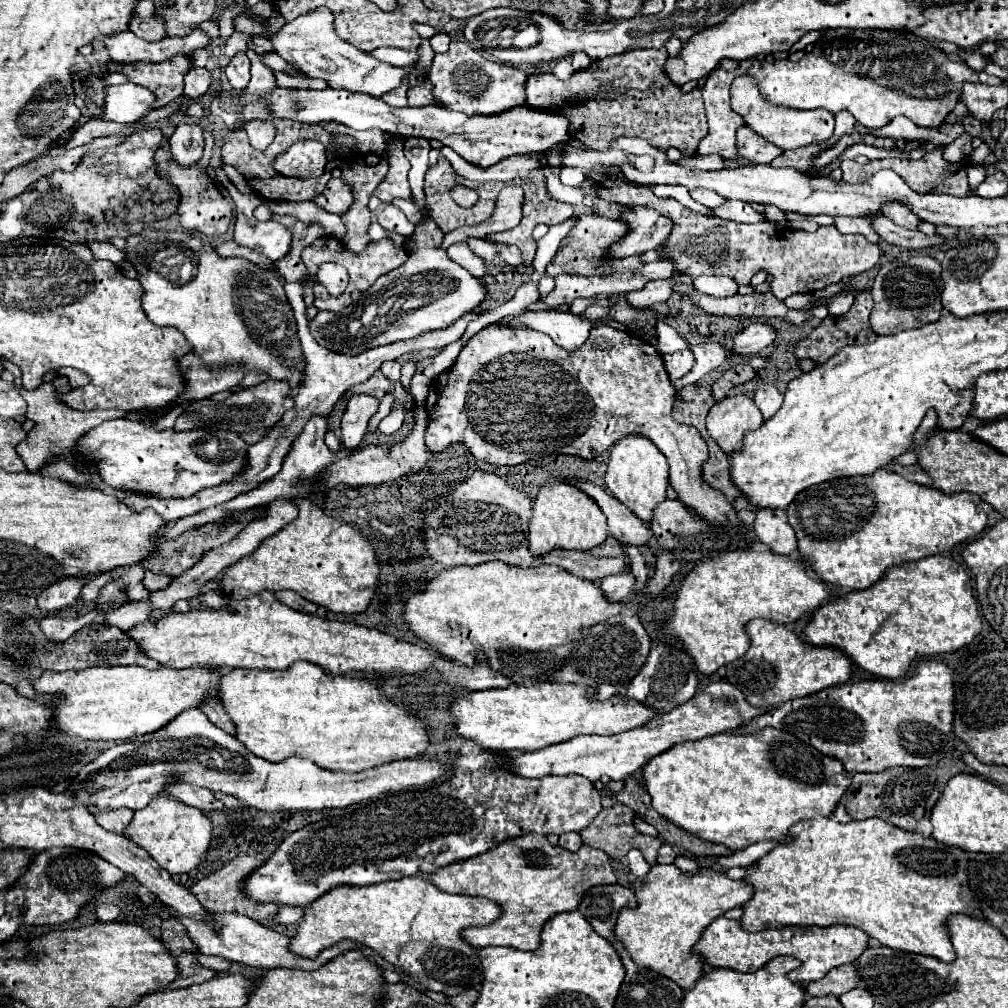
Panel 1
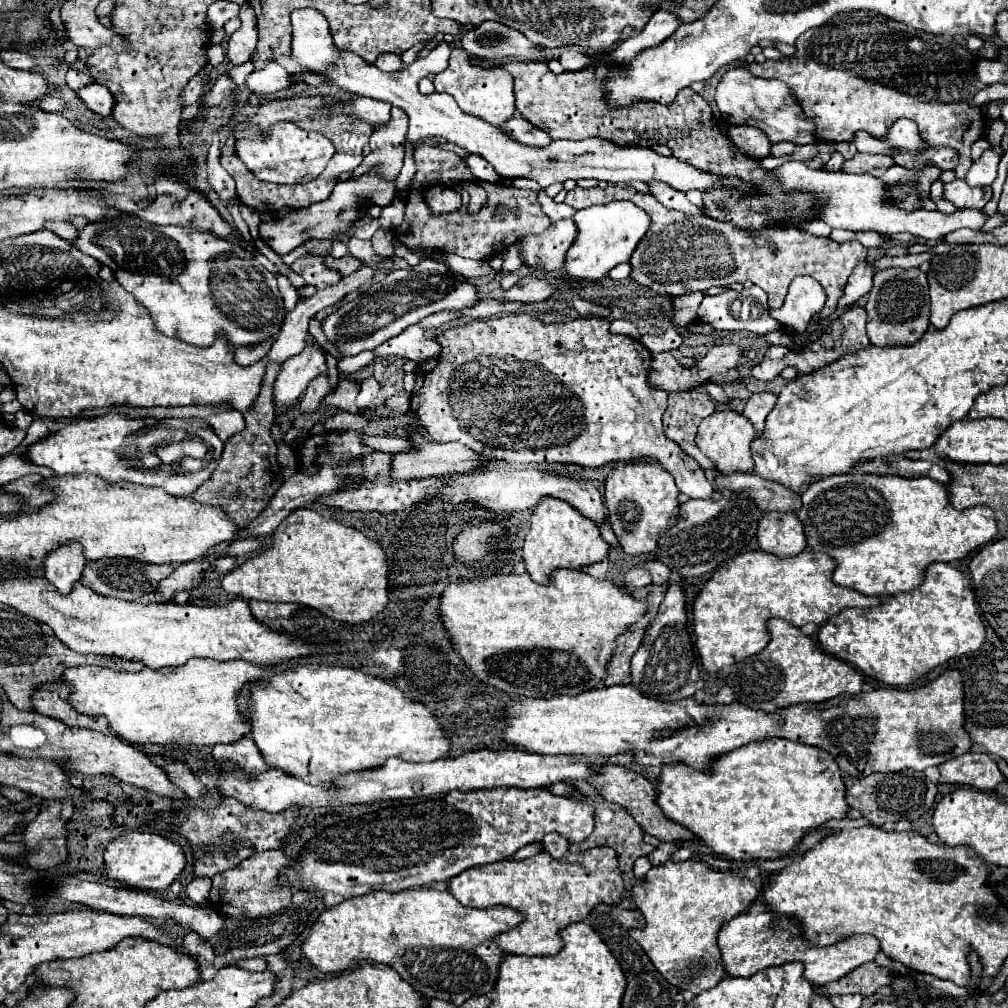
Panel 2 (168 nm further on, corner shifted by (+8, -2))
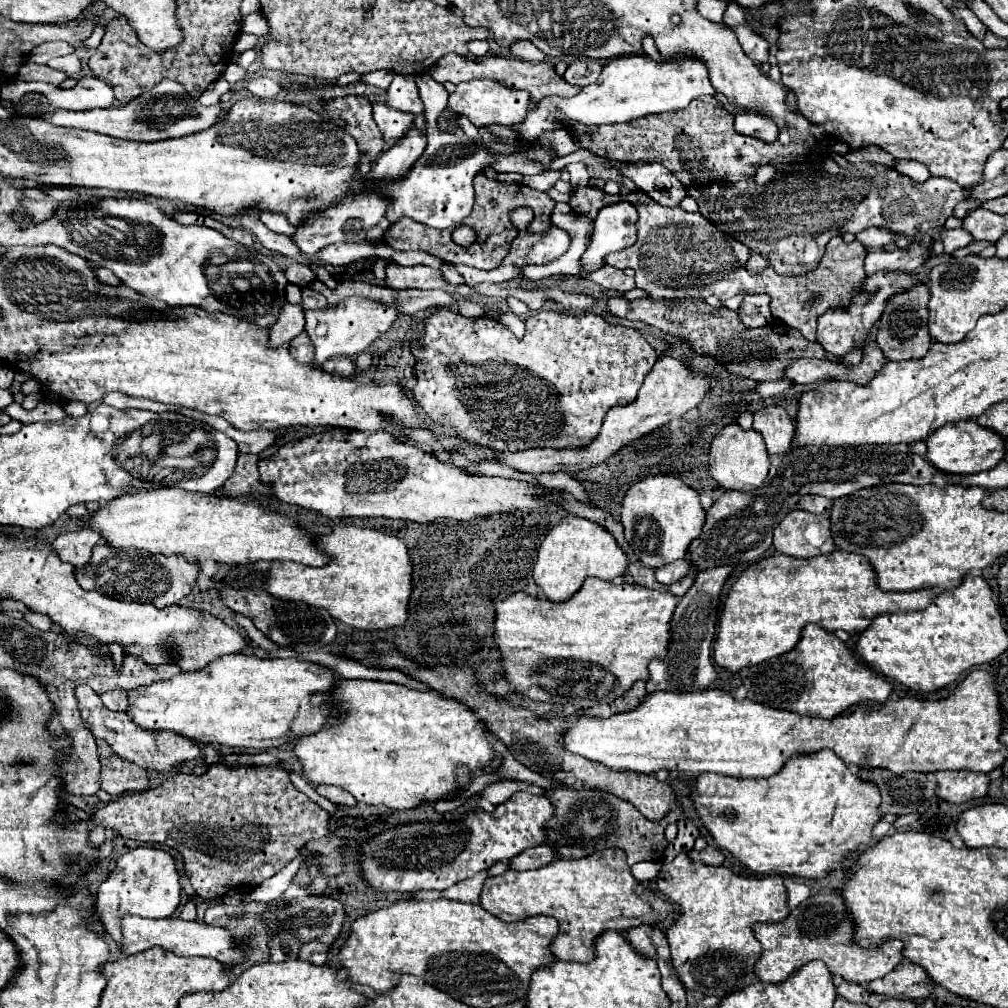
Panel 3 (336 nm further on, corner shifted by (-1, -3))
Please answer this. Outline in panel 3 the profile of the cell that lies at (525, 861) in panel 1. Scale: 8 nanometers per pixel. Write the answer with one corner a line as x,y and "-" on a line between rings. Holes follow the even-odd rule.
609,849
605,853
597,853
583,859
557,859
541,869
535,871
505,871
497,877
487,877
481,893
481,907
485,907
495,917
513,923
535,915
549,915
559,921
559,933
551,945
551,951
559,961
577,961
587,963
595,955
595,939
603,935
609,929
609,923
615,919
639,919
649,913
653,913
651,899
655,899
655,893
649,891
645,885
641,885
629,871
625,851
621,849

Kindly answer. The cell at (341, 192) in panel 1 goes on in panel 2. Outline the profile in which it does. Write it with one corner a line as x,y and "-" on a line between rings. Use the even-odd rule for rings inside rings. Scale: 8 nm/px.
392,108
392,120
384,128
376,128
370,136
370,154
362,160
368,168
356,168
352,178
376,170
386,182
394,182
404,160
404,144
408,132
408,116
400,108

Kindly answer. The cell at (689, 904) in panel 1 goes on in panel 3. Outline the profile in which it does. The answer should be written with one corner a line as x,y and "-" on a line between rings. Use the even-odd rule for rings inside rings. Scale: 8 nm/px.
685,853
661,865
657,891
669,901
675,901
677,909
681,909
681,917
665,933
671,947
671,963
679,979
691,991
718,998
757,981
755,963
761,957
761,943
753,935
753,925
779,923
791,911
781,875
747,879
727,867
689,861

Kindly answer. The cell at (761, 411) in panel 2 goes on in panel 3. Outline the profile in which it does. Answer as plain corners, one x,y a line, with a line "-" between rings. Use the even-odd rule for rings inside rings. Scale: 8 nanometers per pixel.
769,405
759,409
753,417
753,429
761,433
769,455
783,455
791,449
795,425
783,407

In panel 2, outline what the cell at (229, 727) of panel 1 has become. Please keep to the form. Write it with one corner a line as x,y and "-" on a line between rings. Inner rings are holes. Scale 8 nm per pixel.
246,736
242,740
236,740
232,744
216,744
212,748
212,754
216,760
236,760
240,764
244,764
246,770
250,772
258,772
258,770
268,770
264,758
260,756
260,750
254,746
254,742

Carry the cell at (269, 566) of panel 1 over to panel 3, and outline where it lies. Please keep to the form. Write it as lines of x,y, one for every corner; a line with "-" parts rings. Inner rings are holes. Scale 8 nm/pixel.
349,525
335,527
329,535
319,535
317,543
333,557
329,565
313,569
301,563
275,561
267,577
267,591
273,597
327,609
337,621
365,631
391,629
407,621
413,567
407,545
399,537

